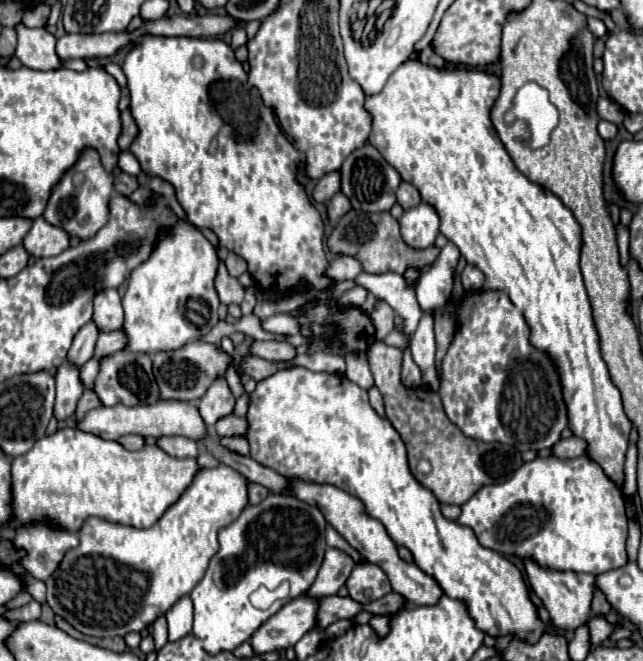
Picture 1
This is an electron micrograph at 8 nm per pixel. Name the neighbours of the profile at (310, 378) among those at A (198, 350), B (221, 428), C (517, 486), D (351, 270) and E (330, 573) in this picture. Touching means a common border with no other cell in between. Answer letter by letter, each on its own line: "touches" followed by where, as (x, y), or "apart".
A: apart
B: touches (245, 426)
C: touches (478, 539)
D: apart
E: apart

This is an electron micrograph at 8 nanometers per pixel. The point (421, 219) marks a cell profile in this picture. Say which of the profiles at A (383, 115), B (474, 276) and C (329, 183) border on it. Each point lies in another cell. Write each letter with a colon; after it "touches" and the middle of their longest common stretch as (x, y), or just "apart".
A: touches (436, 212)
B: apart
C: apart

